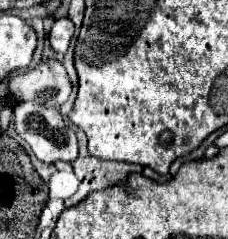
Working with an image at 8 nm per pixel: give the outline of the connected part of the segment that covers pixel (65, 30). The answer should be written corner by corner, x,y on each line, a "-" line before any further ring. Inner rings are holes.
68,17
54,21
52,31
50,31
52,49
56,53
66,53
66,49
70,45
70,39
72,39
72,33
74,33
74,23

